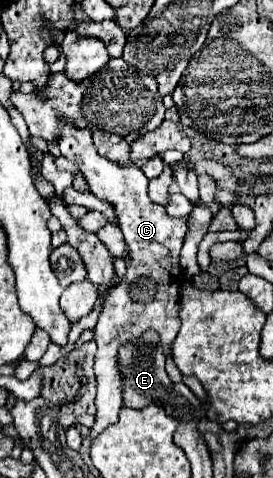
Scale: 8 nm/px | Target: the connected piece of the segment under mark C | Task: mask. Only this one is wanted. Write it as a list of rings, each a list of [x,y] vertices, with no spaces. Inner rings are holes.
[[[60,120],[58,146],[64,158],[74,162],[78,170],[84,174],[90,192],[100,200],[112,202],[116,218],[120,222],[120,230],[130,248],[130,262],[124,280],[110,290],[106,304],[100,312],[98,324],[94,328],[94,342],[98,346],[94,358],[96,372],[96,420],[90,428],[90,438],[94,440],[102,430],[110,424],[118,422],[118,412],[124,406],[122,396],[122,374],[118,374],[118,350],[126,342],[140,338],[146,330],[154,330],[160,336],[164,354],[170,354],[170,344],[174,342],[180,320],[178,320],[178,294],[182,272],[178,266],[180,248],[186,238],[186,218],[170,218],[164,206],[154,204],[148,194],[148,178],[138,166],[122,168],[108,158],[102,158],[94,150],[90,130],[82,130],[78,126],[70,126],[70,122]]]

